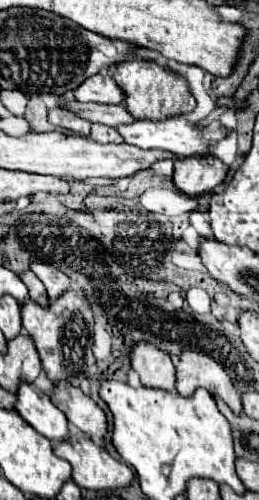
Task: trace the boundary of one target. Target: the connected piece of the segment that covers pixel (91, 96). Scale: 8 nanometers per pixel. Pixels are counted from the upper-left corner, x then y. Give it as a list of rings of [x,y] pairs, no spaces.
[[[92,76],[84,84],[74,90],[74,98],[78,102],[98,102],[98,104],[122,104],[124,92],[116,86],[114,78],[110,76]]]

